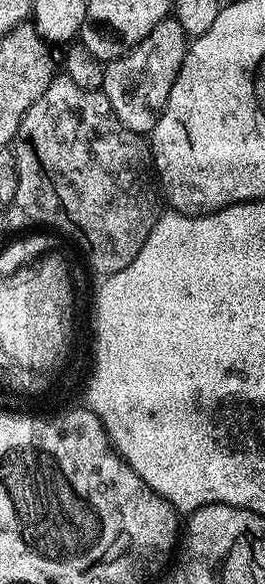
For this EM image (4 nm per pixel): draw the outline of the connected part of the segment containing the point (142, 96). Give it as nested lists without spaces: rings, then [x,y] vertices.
[[[167,16],[127,54],[121,54],[120,57],[105,63],[106,71],[101,91],[108,96],[119,120],[137,134],[149,135],[158,123],[162,110],[168,104],[172,84],[176,84],[176,76],[184,64],[187,45],[188,35],[184,27],[178,23],[177,18]]]

